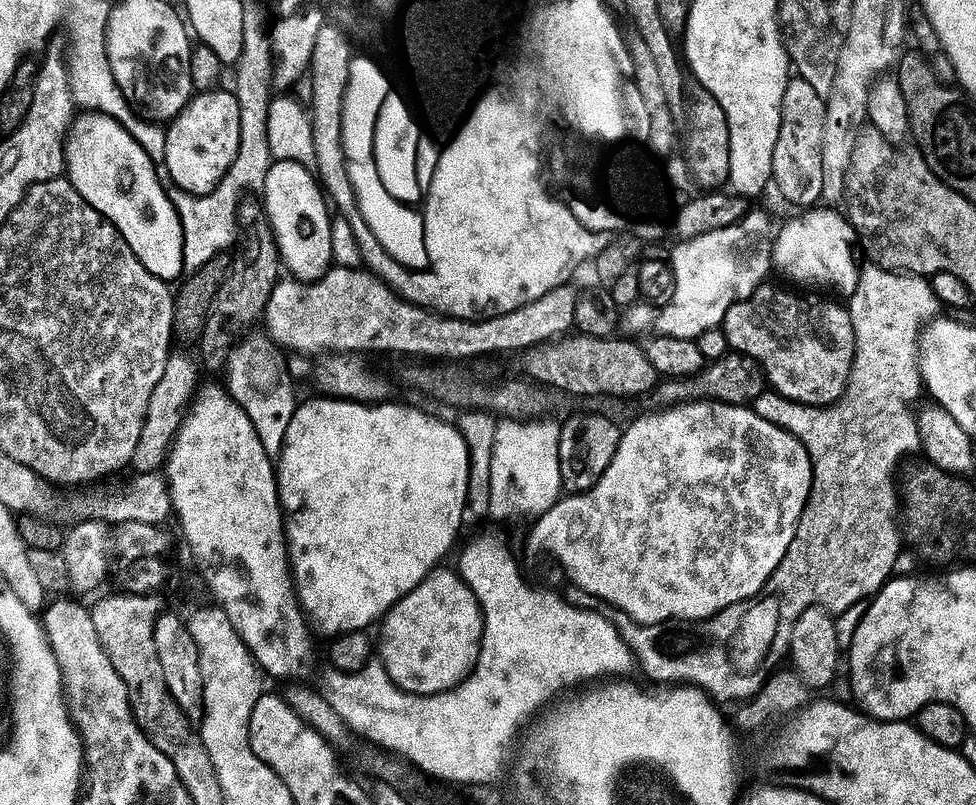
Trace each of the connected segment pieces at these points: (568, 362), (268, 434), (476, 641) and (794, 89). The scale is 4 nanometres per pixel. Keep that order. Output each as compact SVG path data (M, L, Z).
M569 334L559 340L549 340L547 344L539 344L527 349L519 357L520 368L529 381L549 389L557 388L560 392L569 392L572 396L644 396L655 393L658 387L658 377L654 366L650 366L650 358L644 356L643 347L635 344L635 339L609 338L599 340L593 336Z
M260 334L244 340L230 352L226 367L226 375L228 374L226 390L233 403L250 418L268 456L276 458L282 453L285 436L289 432L290 422L293 421L298 407L294 382L286 366L285 353L274 346L267 335Z
M441 566L430 573L428 579L423 580L410 595L392 607L392 611L382 621L382 627L384 633L380 640L378 636L378 656L389 678L411 696L437 696L463 684L476 667L484 637L484 612L459 571L452 569L451 572L447 566Z
M799 78L788 81L786 98L782 98L782 126L778 134L778 144L774 146L774 166L772 179L775 187L780 187L780 192L792 204L797 204L797 209L808 210L821 203L824 194L824 179L822 178L822 134L826 134L826 110L828 105L825 97L810 86L810 82Z

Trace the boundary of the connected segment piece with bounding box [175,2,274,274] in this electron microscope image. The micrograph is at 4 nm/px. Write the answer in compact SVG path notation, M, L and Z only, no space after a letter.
M252 2L244 5L244 33L242 34L242 54L234 66L236 85L234 91L240 103L242 122L242 142L234 166L222 178L215 190L205 196L181 195L175 201L176 211L180 214L180 224L184 227L184 269L185 273L197 272L206 262L216 256L223 256L238 240L237 216L239 208L246 200L251 188L259 189L272 169L273 158L270 142L267 141L267 118L274 97L274 57L270 21L260 4Z

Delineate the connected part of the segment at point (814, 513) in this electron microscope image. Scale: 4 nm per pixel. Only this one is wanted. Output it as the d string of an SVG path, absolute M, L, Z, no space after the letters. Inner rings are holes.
M875 266L865 267L860 274L858 290L850 298L850 311L853 318L854 334L856 335L856 357L853 360L852 373L849 376L844 396L836 404L824 408L808 407L789 400L787 404L784 404L784 420L780 420L780 402L783 397L779 393L773 390L766 390L756 399L754 411L762 418L766 418L766 422L770 422L774 426L780 427L782 424L788 424L788 433L795 440L801 440L804 443L808 456L812 459L812 488L808 492L808 501L804 504L798 519L795 521L794 535L791 537L786 554L788 568L796 568L796 572L784 572L784 576L788 576L788 584L796 584L796 580L800 580L802 588L804 588L804 584L824 584L824 588L804 588L804 602L802 604L808 604L812 608L812 600L816 600L816 596L820 596L820 592L832 592L832 614L842 614L842 612L850 611L855 604L861 603L860 605L863 605L865 601L875 596L889 580L893 579L895 572L892 571L895 570L896 563L900 560L900 544L902 548L902 528L898 523L898 509L902 504L901 497L898 495L900 463L911 452L919 453L921 451L920 421L917 409L912 409L920 400L920 392L922 396L920 334L925 325L937 319L939 312L936 311L939 308L942 308L942 302L936 296L935 287L925 277L909 276L899 272L887 272Z

